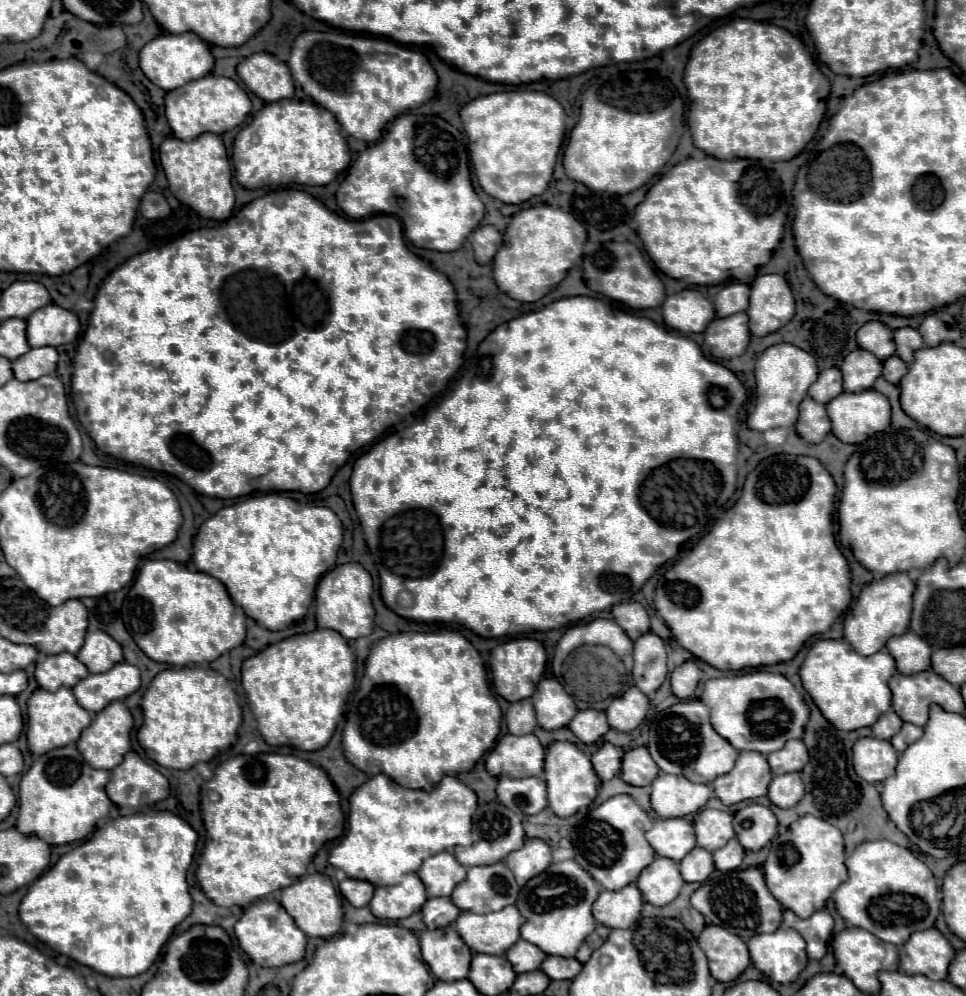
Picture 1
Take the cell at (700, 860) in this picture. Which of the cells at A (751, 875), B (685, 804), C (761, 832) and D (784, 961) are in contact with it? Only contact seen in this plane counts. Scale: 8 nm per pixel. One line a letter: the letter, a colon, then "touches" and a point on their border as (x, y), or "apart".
A: touches (708, 877)
B: apart
C: apart
D: apart

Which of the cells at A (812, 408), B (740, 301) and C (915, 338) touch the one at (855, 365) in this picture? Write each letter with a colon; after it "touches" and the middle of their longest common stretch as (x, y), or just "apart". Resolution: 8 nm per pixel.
A: apart
B: apart
C: apart

